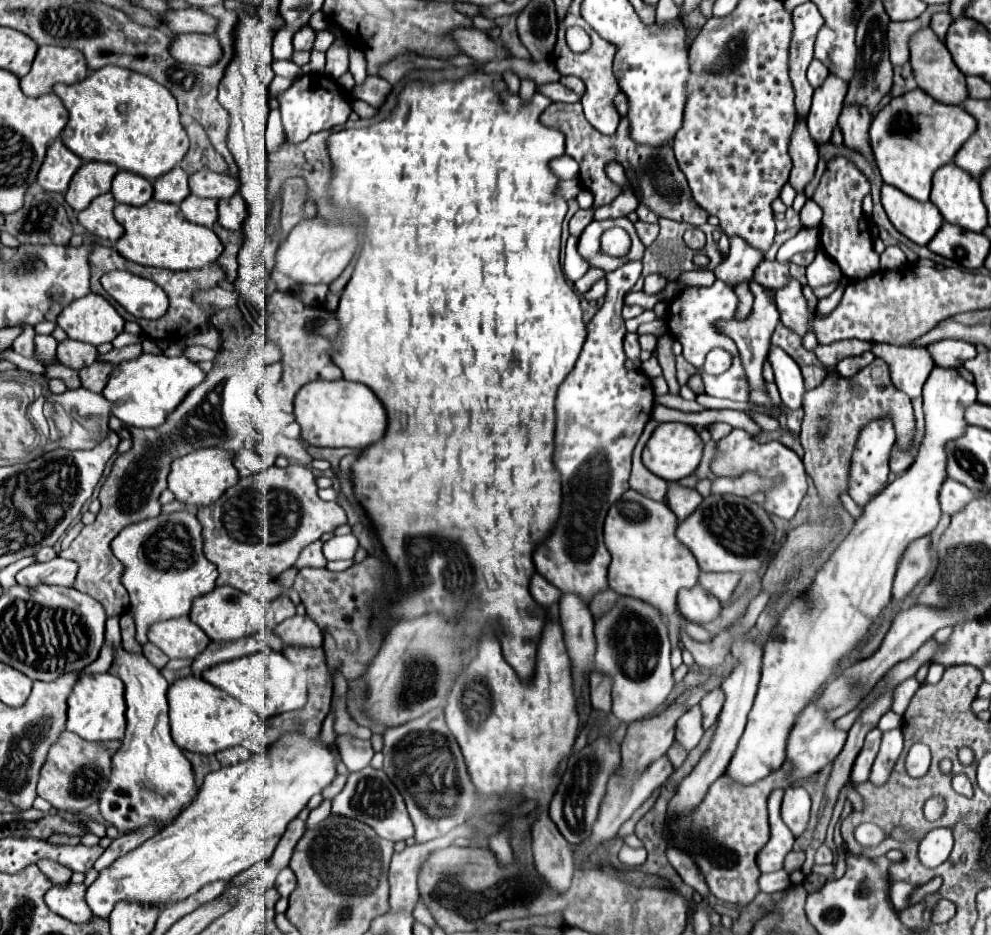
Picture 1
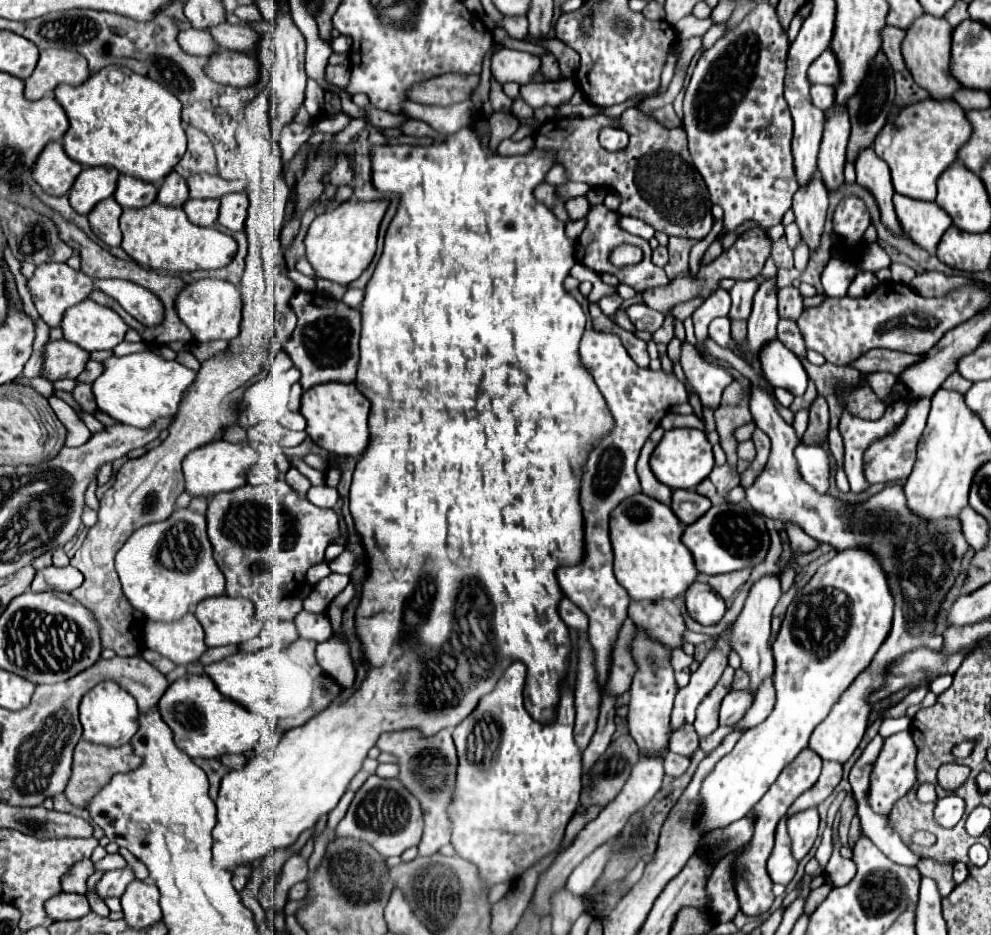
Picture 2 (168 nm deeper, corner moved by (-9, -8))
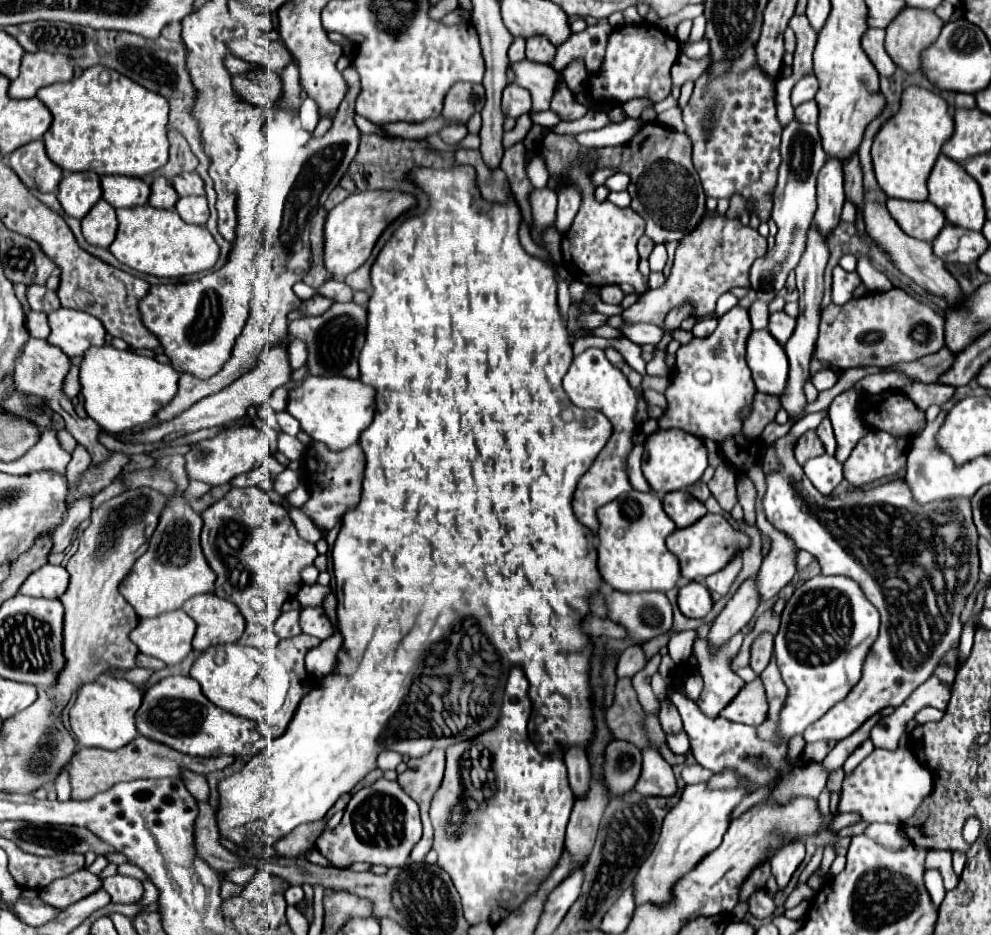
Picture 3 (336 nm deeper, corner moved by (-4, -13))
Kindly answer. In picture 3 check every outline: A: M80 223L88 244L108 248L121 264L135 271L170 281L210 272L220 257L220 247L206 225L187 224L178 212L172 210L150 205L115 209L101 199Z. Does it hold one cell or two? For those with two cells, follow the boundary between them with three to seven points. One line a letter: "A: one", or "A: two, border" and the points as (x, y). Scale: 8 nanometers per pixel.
A: two, border (116, 209), (117, 230), (114, 240), (108, 248)

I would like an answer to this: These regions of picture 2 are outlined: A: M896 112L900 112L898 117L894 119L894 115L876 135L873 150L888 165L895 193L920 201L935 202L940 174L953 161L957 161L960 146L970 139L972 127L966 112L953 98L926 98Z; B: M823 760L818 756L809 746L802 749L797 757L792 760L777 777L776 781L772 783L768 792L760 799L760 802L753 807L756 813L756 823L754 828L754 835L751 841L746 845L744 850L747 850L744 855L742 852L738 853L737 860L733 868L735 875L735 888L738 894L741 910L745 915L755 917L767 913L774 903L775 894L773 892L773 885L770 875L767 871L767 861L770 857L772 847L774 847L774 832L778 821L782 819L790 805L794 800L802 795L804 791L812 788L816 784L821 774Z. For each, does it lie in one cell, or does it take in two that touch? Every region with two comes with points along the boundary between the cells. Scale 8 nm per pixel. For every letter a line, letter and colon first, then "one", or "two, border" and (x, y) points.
A: one
B: one

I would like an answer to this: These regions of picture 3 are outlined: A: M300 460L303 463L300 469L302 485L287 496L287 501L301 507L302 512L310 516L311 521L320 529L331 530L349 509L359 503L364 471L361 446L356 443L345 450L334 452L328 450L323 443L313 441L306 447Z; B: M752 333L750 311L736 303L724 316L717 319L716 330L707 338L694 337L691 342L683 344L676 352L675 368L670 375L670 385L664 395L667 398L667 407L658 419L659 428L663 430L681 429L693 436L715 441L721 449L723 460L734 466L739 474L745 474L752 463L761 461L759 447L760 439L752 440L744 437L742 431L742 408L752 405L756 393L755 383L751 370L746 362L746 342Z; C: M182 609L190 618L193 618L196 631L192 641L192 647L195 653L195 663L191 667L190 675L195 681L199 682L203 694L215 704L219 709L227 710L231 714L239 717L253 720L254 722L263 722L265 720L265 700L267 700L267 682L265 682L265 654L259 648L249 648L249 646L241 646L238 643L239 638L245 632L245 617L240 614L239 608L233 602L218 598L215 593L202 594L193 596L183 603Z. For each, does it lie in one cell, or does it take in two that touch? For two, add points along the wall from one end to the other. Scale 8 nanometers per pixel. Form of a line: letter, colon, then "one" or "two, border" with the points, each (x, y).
A: two, border (302, 485), (306, 487), (309, 497), (301, 507)
B: one
C: two, border (237, 643), (228, 642), (210, 645), (199, 653)

